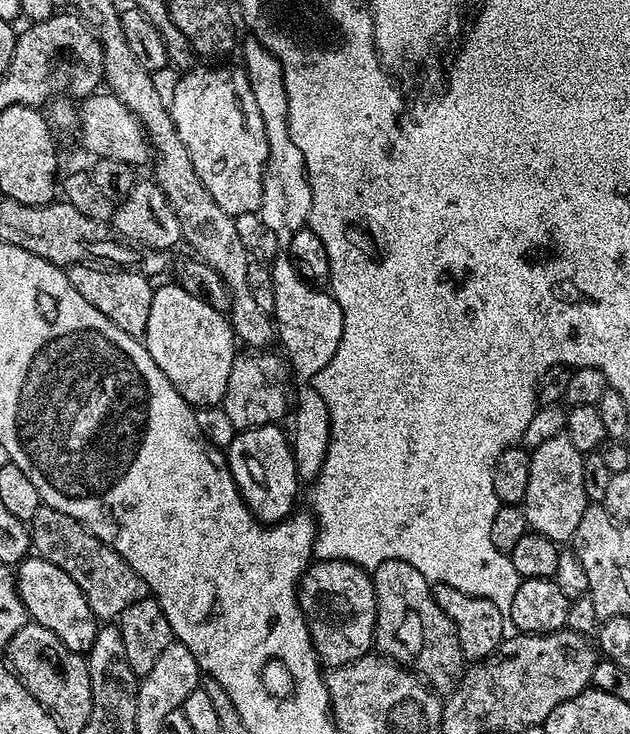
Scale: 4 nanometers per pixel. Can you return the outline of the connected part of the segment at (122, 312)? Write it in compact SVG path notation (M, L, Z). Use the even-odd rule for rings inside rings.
M74 264L66 272L68 284L74 286L74 290L78 294L82 294L82 298L86 302L90 302L90 306L94 310L98 310L102 316L113 324L118 332L130 334L133 338L142 338L146 334L146 326L150 322L150 302L152 301L152 293L154 284L149 277L143 276L138 270L117 270L112 266L93 266L91 264Z

